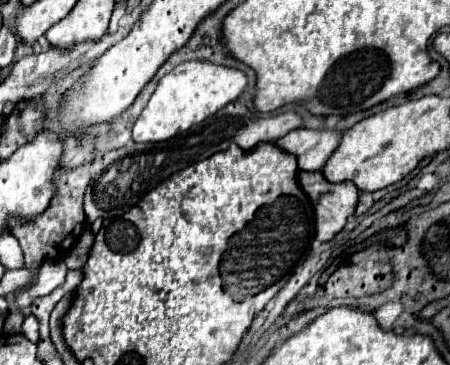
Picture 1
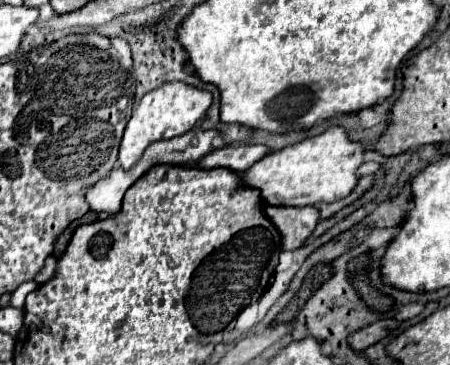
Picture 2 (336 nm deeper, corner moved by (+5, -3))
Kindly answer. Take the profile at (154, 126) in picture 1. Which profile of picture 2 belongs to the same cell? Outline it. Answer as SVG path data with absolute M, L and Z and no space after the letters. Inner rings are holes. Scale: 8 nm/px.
M165 83L153 91L149 91L141 103L137 105L137 109L133 111L125 133L123 133L123 141L119 145L119 167L121 169L131 169L135 165L135 161L141 157L141 153L155 141L161 139L173 139L179 137L187 131L191 131L197 121L205 115L205 111L211 105L211 93L203 91L203 89L195 89L191 85L181 85L181 83Z

